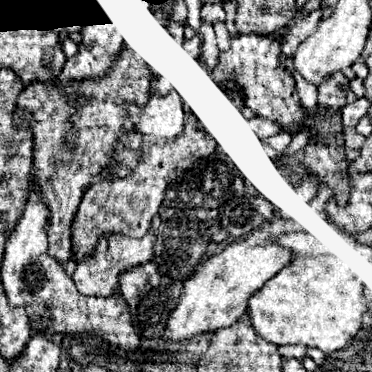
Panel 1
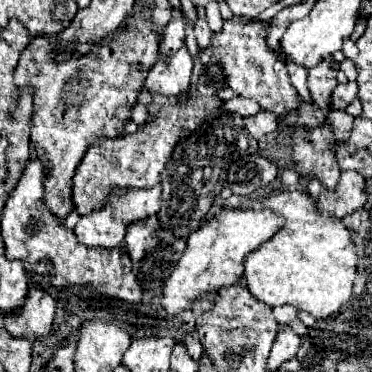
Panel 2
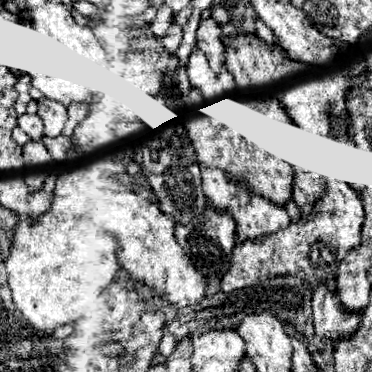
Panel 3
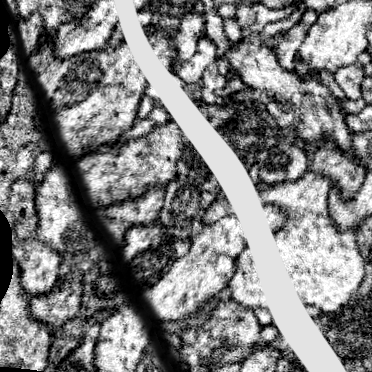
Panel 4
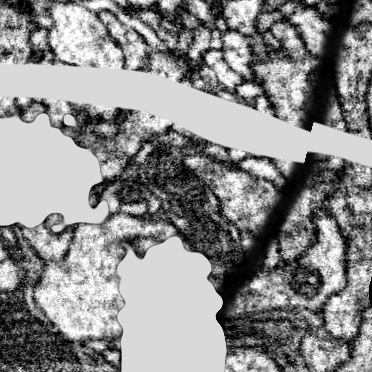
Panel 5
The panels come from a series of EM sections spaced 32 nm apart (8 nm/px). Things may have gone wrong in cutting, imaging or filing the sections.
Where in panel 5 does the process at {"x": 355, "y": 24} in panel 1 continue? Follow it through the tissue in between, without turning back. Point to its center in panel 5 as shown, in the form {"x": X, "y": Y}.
{"x": 81, "y": 41}

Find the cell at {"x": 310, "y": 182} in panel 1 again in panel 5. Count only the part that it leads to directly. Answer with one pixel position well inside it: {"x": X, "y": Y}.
{"x": 104, "y": 285}

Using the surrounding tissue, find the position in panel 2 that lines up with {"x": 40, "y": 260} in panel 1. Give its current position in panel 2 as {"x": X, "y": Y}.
{"x": 40, "y": 210}

